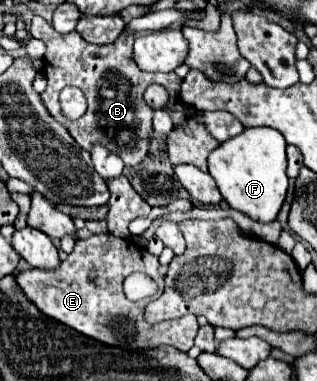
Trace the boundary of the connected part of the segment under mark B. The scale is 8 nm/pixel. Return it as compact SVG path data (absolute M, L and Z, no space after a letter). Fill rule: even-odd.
M34 16L28 32L32 38L40 38L46 44L44 76L48 80L48 86L40 96L44 106L52 112L52 116L66 124L70 136L76 140L80 148L90 150L94 142L102 142L108 150L116 152L126 166L138 166L148 154L150 136L154 132L152 130L154 110L144 102L142 98L144 90L154 82L178 82L180 92L182 80L174 72L170 74L142 72L132 58L132 44L134 44L132 30L124 30L122 36L110 46L96 46L82 40L78 32L60 34L44 18ZM64 86L78 86L88 100L88 110L78 120L66 120L62 116L59 94Z

